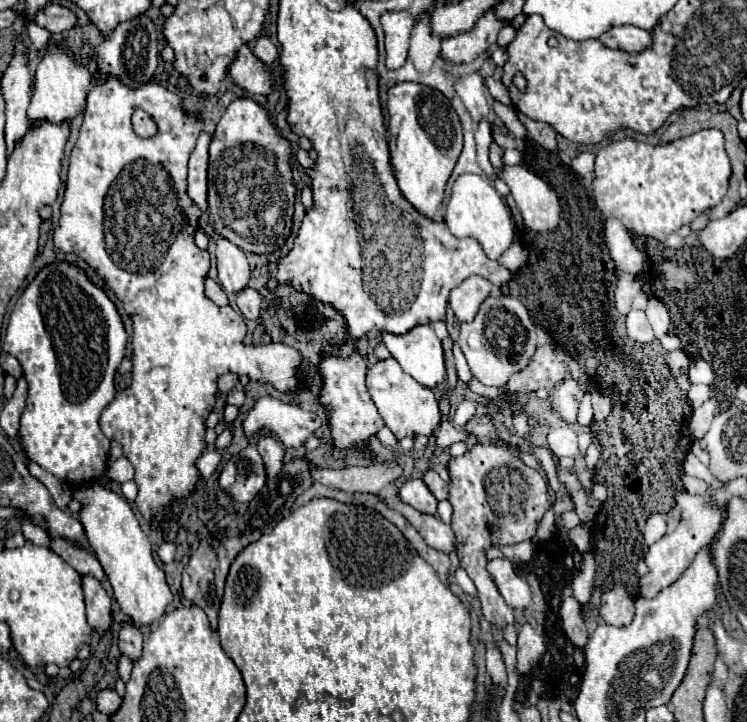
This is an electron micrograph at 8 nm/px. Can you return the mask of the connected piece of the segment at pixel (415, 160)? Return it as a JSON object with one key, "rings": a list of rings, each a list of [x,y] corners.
{"rings":[[[402,82],[388,90],[388,148],[402,196],[426,218],[436,220],[444,188],[462,152],[462,126],[450,100],[424,84]]]}

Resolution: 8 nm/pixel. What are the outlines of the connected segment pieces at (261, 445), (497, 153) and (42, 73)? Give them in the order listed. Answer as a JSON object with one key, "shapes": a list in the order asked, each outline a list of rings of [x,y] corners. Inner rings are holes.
{"shapes":[[[[262,436],[258,440],[256,448],[258,448],[258,452],[260,452],[262,460],[264,460],[264,468],[266,468],[268,480],[276,478],[280,468],[282,468],[282,458],[284,458],[282,444],[276,438],[272,438],[272,436]]],[[[496,142],[490,144],[490,162],[494,166],[494,170],[500,174],[504,170],[504,162],[502,162],[502,154],[504,154],[504,148],[498,146]]],[[[50,46],[46,50],[46,56],[36,68],[34,76],[34,94],[28,108],[28,118],[32,124],[40,120],[72,120],[78,112],[86,106],[86,94],[90,88],[90,72],[86,66],[82,66],[74,56],[64,52],[60,46]]]]}

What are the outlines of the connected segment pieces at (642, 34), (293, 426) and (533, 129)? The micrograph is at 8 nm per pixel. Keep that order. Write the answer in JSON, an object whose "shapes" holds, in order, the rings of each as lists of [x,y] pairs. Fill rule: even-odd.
{"shapes":[[[[618,26],[604,32],[598,40],[606,44],[608,48],[620,48],[624,52],[638,54],[652,46],[652,32],[636,28],[636,26]]],[[[272,396],[258,398],[242,422],[242,430],[248,438],[266,432],[276,436],[286,448],[302,446],[320,426],[322,420],[316,412],[302,410]]],[[[516,112],[516,114],[518,114],[518,118],[520,118],[520,122],[528,128],[528,134],[530,134],[530,138],[532,138],[536,144],[540,144],[542,148],[546,148],[548,152],[558,154],[558,146],[556,146],[556,130],[554,130],[550,124],[530,120],[530,118],[524,116],[522,112]]]]}

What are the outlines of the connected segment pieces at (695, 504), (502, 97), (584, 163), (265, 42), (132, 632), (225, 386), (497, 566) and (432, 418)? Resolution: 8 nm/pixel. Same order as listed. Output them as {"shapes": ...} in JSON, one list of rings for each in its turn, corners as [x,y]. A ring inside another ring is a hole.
{"shapes":[[[[686,492],[676,494],[676,504],[680,508],[682,520],[680,520],[676,532],[668,534],[666,538],[658,540],[656,544],[652,544],[648,548],[646,564],[648,564],[650,572],[640,578],[640,584],[638,584],[638,596],[640,598],[654,598],[660,590],[670,586],[684,572],[684,568],[694,560],[696,552],[714,540],[716,532],[722,526],[722,508],[710,506],[706,502],[706,496],[688,496]]],[[[486,78],[486,86],[488,86],[490,94],[492,94],[498,102],[506,104],[510,110],[516,110],[514,102],[512,102],[512,98],[510,98],[510,94],[508,94],[508,88],[506,88],[500,80],[496,80],[496,78]]],[[[582,152],[572,160],[572,168],[586,180],[592,182],[594,180],[594,154],[590,152]]],[[[260,36],[256,40],[256,46],[254,46],[254,54],[264,62],[264,64],[272,64],[276,58],[278,58],[278,48],[270,42],[268,36]]],[[[122,622],[120,624],[120,632],[118,632],[118,646],[120,652],[126,654],[130,660],[136,660],[136,656],[140,656],[142,652],[142,630],[132,624],[132,622]]],[[[222,374],[220,378],[218,378],[218,390],[222,392],[222,394],[228,394],[234,386],[236,386],[236,382],[238,382],[238,376],[236,374]]],[[[506,556],[490,560],[486,570],[488,570],[488,574],[494,580],[498,592],[502,594],[502,598],[506,600],[506,604],[510,608],[526,608],[530,604],[530,600],[532,600],[530,586],[516,572],[514,564]]],[[[394,358],[378,360],[374,366],[370,366],[366,376],[366,388],[380,416],[384,418],[386,426],[396,434],[398,440],[402,440],[404,436],[414,438],[418,434],[432,436],[434,430],[440,426],[440,410],[438,410],[436,392],[428,386],[422,386],[412,376],[408,376]]]]}

